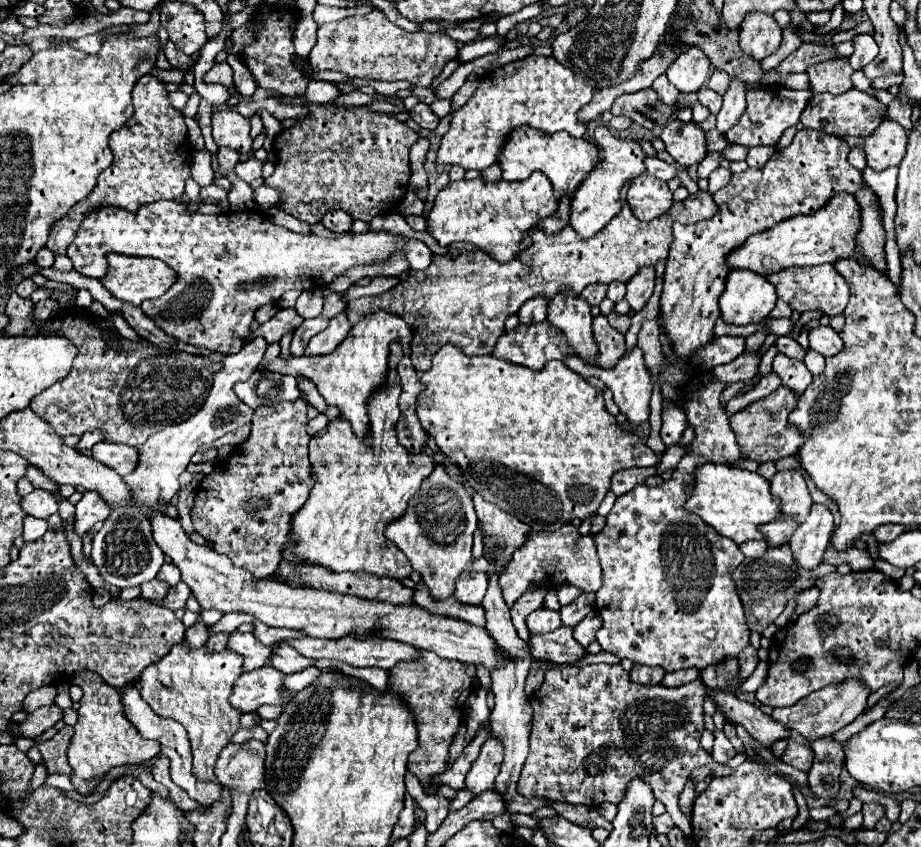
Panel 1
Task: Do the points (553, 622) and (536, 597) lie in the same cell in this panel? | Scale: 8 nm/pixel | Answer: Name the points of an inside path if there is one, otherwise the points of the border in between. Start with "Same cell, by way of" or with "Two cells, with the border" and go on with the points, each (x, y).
Two cells, with the border (531, 633), (528, 630), (526, 618), (532, 612), (534, 612), (534, 610), (543, 607)

